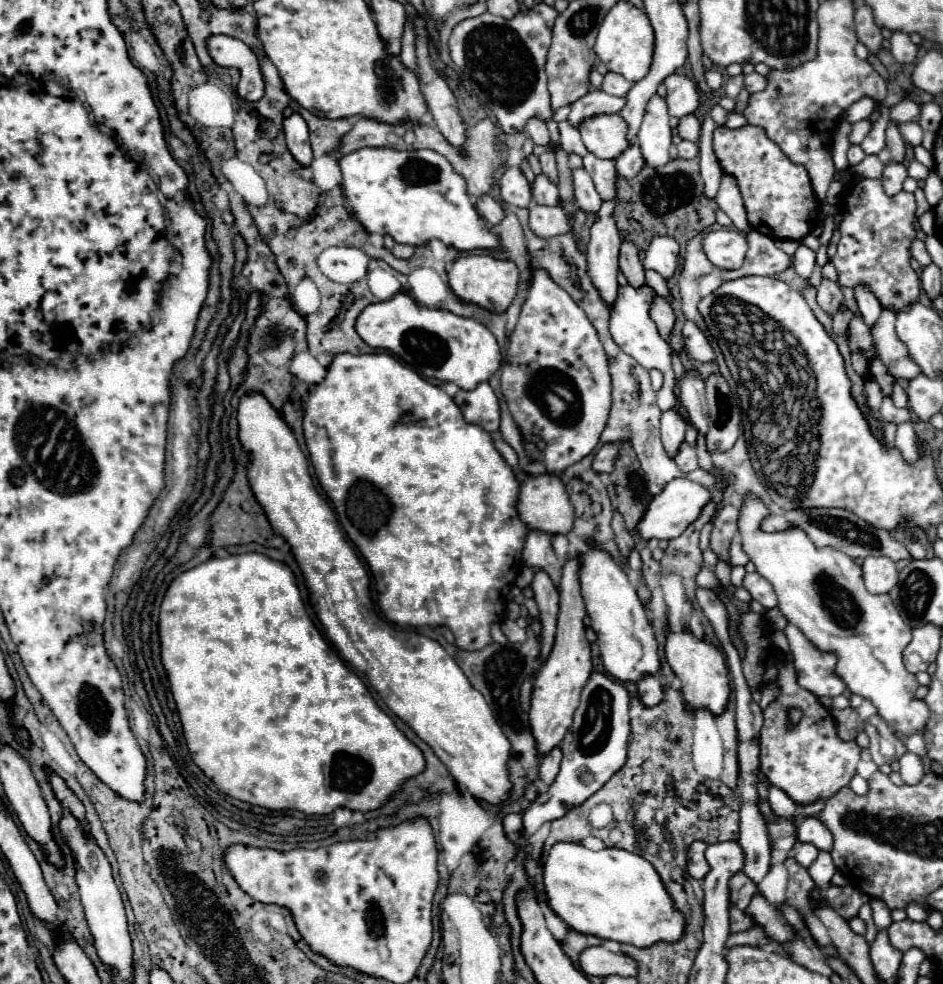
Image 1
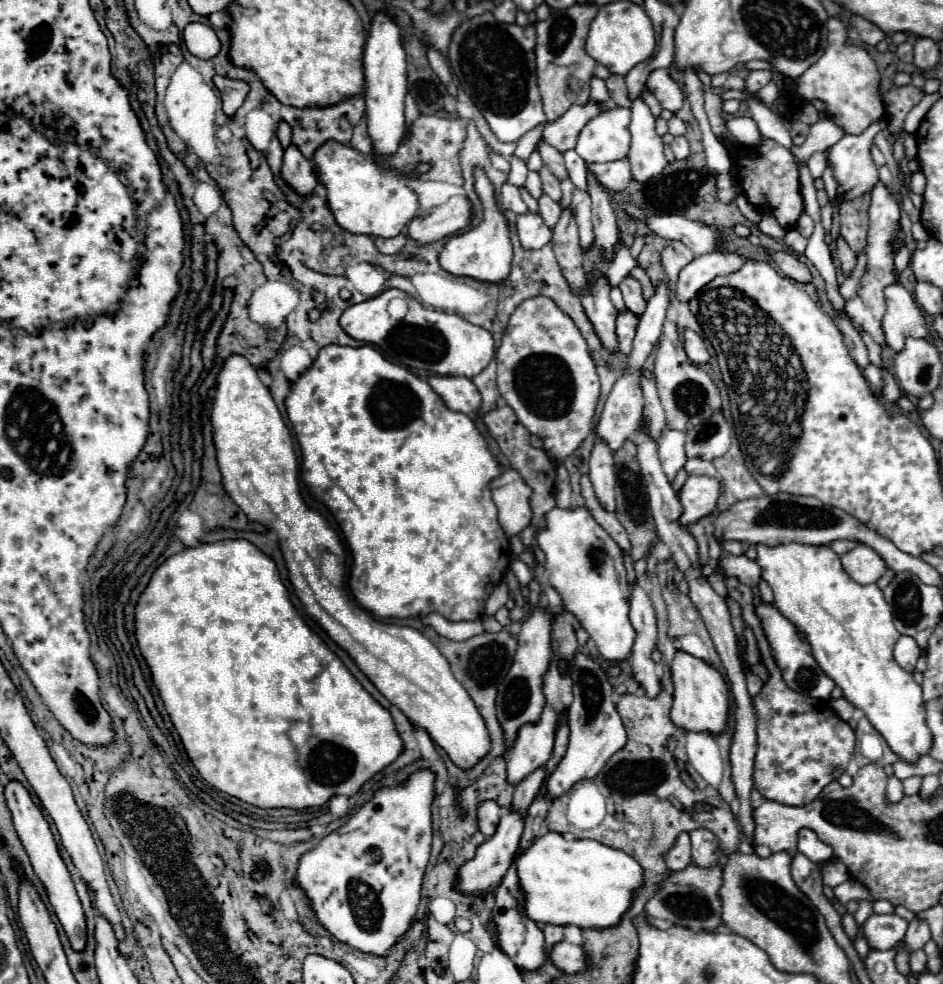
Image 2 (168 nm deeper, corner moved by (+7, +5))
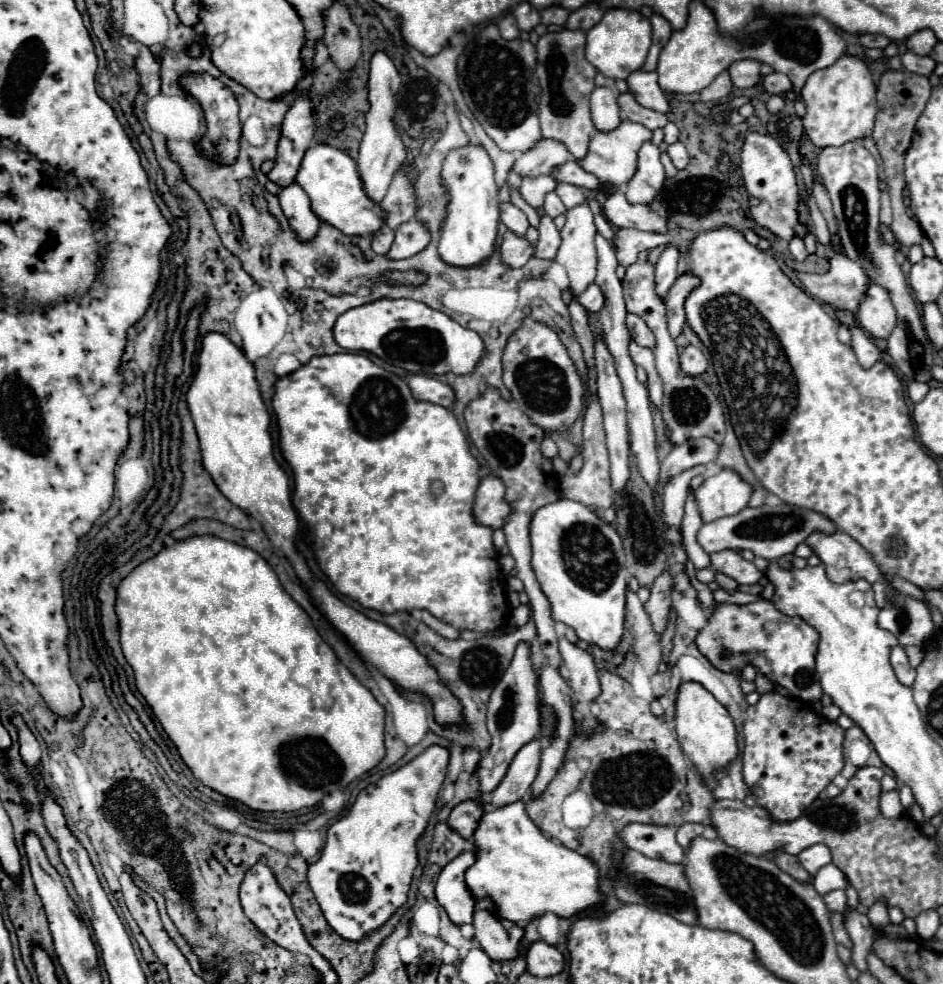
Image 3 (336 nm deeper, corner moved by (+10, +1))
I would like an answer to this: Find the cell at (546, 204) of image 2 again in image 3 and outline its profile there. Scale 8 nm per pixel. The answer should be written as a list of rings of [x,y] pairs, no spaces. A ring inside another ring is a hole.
[[[543,215],[539,221],[539,241],[535,249],[535,257],[541,259],[553,259],[557,255],[557,249],[561,245],[559,229],[555,227],[553,219],[549,215]]]

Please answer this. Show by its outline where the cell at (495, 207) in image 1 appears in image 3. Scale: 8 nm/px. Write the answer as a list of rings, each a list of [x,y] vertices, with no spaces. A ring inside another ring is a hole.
[[[411,219],[399,225],[395,233],[393,247],[389,251],[389,259],[407,259],[417,255],[429,245],[429,229],[419,219]]]

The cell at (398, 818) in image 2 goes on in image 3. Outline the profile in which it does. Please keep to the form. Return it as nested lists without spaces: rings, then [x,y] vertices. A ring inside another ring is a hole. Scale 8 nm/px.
[[[429,747],[419,757],[415,757],[405,767],[381,777],[377,783],[365,787],[349,813],[335,821],[327,831],[327,841],[321,857],[309,865],[307,881],[315,899],[335,933],[347,941],[361,941],[365,935],[383,927],[389,917],[407,901],[409,887],[413,881],[413,871],[419,865],[417,841],[425,833],[429,817],[437,803],[437,793],[445,779],[449,751],[443,747]]]

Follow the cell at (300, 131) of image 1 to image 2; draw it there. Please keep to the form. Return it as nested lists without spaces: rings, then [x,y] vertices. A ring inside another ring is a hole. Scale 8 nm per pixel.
[[[292,145],[284,153],[282,179],[302,197],[310,197],[318,185],[312,171],[312,163],[304,155],[300,155],[300,151],[296,151],[296,147]]]

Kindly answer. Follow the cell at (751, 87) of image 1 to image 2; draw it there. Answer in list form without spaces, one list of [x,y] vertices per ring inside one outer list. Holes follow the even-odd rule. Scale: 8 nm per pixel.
[[[750,71],[746,79],[746,89],[748,93],[758,93],[764,85],[768,85],[772,79],[772,71]]]

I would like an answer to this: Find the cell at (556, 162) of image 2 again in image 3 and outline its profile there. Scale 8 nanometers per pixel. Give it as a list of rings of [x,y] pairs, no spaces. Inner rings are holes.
[[[557,181],[555,193],[561,197],[561,201],[565,203],[567,209],[571,209],[571,207],[575,207],[575,205],[579,205],[579,203],[585,201],[583,191],[581,191],[579,187],[575,187],[575,185],[569,185],[569,183],[561,183],[561,181]]]

